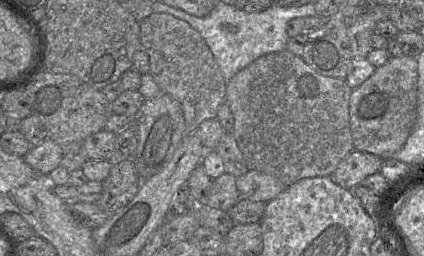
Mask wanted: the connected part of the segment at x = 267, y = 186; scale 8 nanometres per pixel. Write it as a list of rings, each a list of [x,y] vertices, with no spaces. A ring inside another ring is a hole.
[[[248,170],[236,178],[241,199],[269,202],[286,188],[275,177],[256,170]]]

